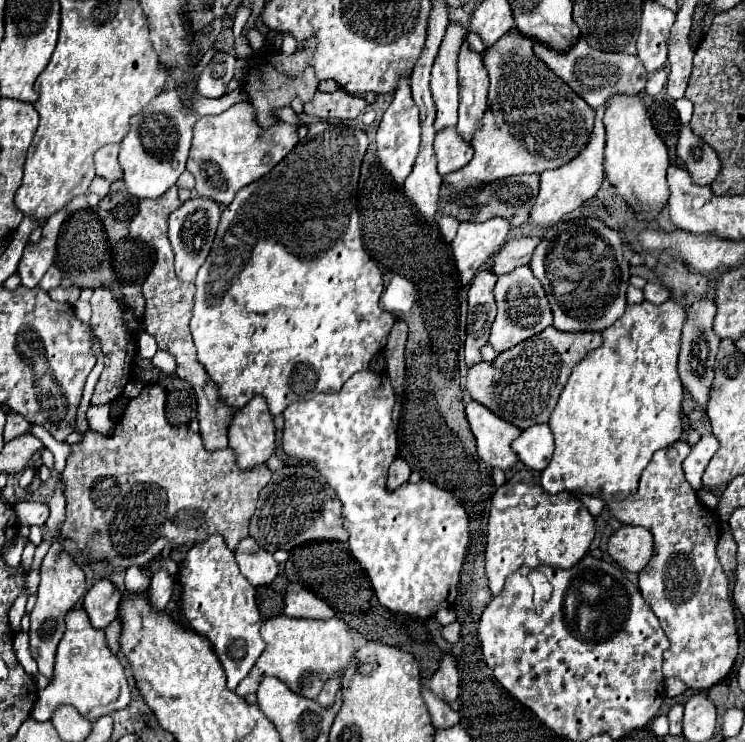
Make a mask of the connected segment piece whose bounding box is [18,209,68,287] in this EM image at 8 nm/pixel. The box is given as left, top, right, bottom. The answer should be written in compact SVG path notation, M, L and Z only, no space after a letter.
M58 211L52 217L46 219L42 227L42 239L38 245L28 245L20 263L18 263L18 273L22 279L24 287L36 287L48 267L54 263L54 253L56 253L56 241L58 233L62 229L62 223L66 221L68 211Z

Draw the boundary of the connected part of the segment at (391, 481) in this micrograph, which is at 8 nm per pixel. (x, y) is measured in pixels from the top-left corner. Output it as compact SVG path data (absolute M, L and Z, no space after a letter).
M396 459L392 465L390 465L390 473L388 473L388 487L390 489L396 489L404 483L408 483L408 477L410 477L410 465L404 461L404 459Z

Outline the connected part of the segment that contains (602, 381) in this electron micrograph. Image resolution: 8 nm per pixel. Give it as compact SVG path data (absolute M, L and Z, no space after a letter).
M674 299L672 301L666 301L662 305L652 305L648 301L642 301L638 305L628 305L624 315L610 327L610 329L604 329L602 337L604 337L604 343L602 347L590 351L574 369L572 369L572 375L560 395L560 401L556 405L556 409L552 411L550 415L550 431L554 433L554 439L556 439L556 449L554 449L554 455L548 463L548 467L542 471L540 475L540 485L544 491L548 493L560 493L560 491L582 491L582 493L594 493L598 495L600 499L608 499L612 495L630 495L636 491L638 487L638 479L642 475L642 471L646 469L646 465L650 463L652 455L662 449L662 447L668 447L672 445L674 441L680 439L682 435L682 397L684 397L684 387L680 383L680 377L678 377L678 353L680 353L680 343L682 343L682 325L686 323L686 307L676 303Z

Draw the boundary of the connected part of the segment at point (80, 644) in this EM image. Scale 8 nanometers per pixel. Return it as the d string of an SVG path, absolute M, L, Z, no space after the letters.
M72 609L66 613L66 633L56 649L54 673L44 691L38 693L32 717L36 721L48 721L60 705L72 705L88 721L96 721L102 715L124 709L130 703L130 689L124 675L124 667L118 657L108 649L102 629L94 629L84 609Z

